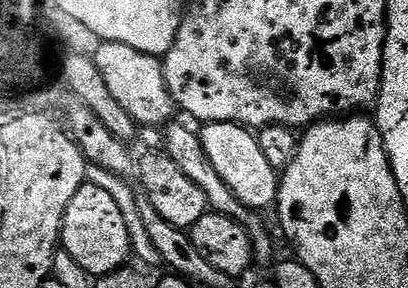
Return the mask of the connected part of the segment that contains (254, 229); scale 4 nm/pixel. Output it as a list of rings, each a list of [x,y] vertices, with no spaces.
[[[178,120],[171,121],[165,127],[164,133],[166,137],[164,153],[176,164],[176,168],[180,168],[180,172],[184,172],[184,176],[188,176],[196,184],[196,188],[200,188],[200,192],[204,192],[207,207],[211,211],[236,219],[249,232],[250,241],[254,244],[255,259],[261,260],[261,258],[268,257],[270,234],[262,227],[262,222],[258,219],[261,217],[244,204],[240,204],[240,200],[234,195],[232,188],[228,188],[228,184],[224,184],[224,180],[220,180],[220,172],[216,172],[216,168],[212,168],[212,164],[208,160],[208,152],[204,152],[201,133],[197,129],[189,130],[188,127],[181,126]]]

